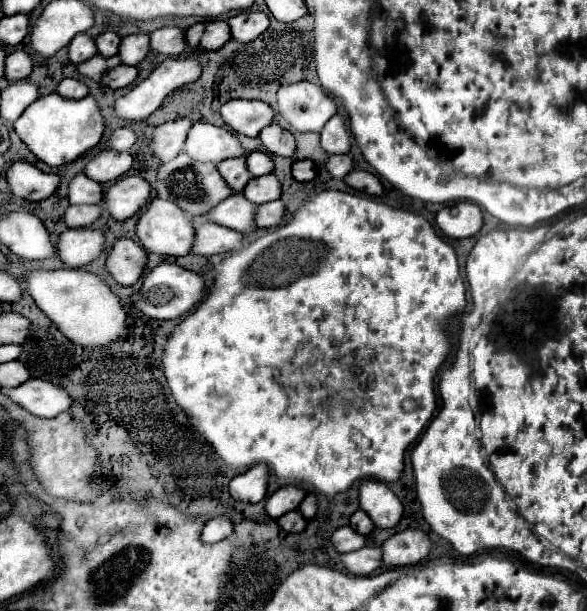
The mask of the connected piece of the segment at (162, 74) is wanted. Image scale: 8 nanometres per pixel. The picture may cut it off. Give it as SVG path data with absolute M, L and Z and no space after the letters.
M193 56L177 58L177 60L169 60L169 58L167 58L165 62L161 62L161 64L151 72L149 78L145 78L145 80L139 82L139 84L135 84L125 96L117 98L117 102L115 102L115 114L117 114L121 120L131 120L131 122L135 122L135 120L145 120L145 118L149 118L149 116L161 106L161 102L165 100L167 94L171 94L173 90L177 90L177 88L181 88L181 86L185 86L185 84L189 84L189 82L195 82L199 76L201 76L201 66L199 66L199 60L197 60L197 58L193 58Z

